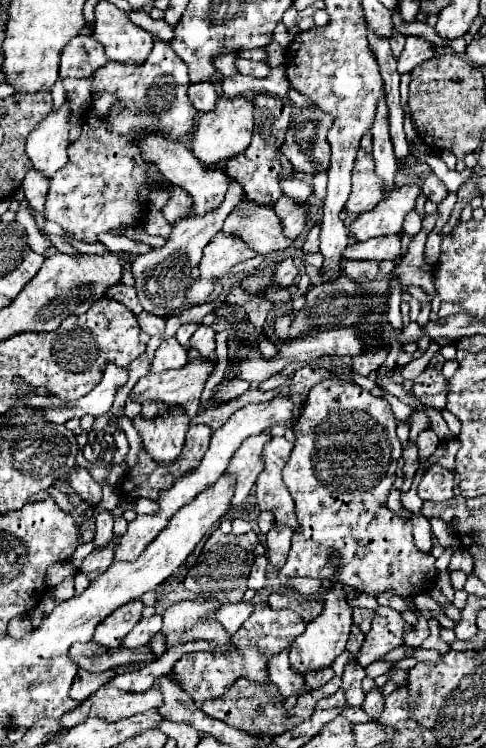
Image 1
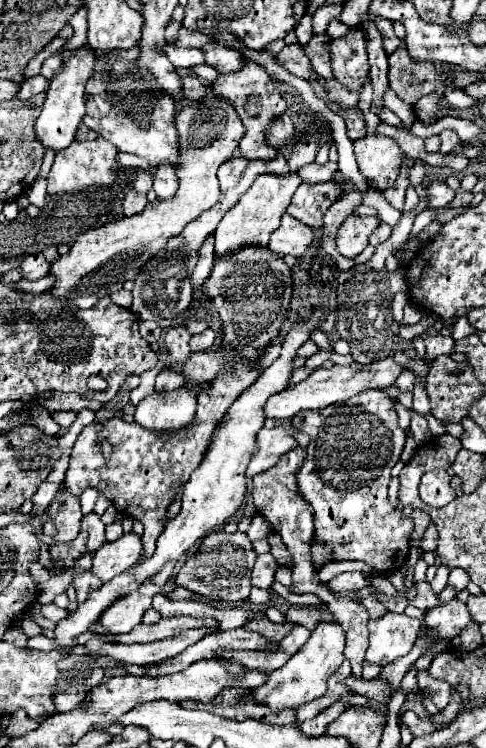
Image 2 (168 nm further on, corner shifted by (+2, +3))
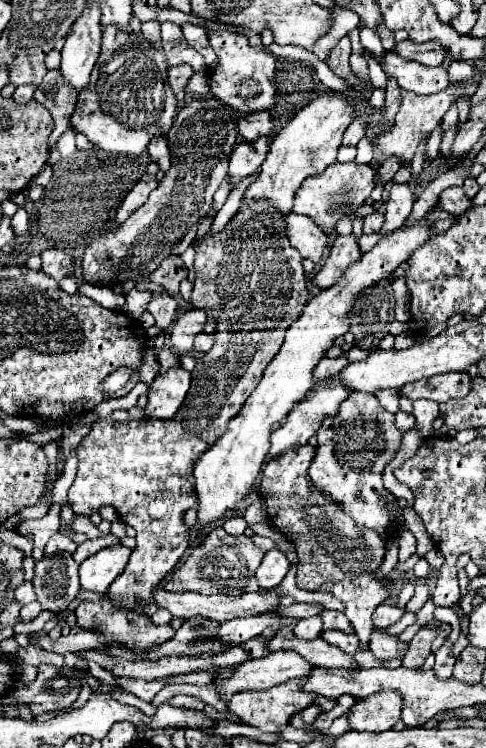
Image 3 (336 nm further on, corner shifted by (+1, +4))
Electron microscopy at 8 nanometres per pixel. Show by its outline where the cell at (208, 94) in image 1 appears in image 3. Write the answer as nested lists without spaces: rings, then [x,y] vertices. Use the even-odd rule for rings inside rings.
[[[171,66],[169,68],[169,76],[167,76],[167,82],[171,86],[171,90],[177,94],[185,88],[187,80],[191,78],[193,74],[193,68],[191,66]]]

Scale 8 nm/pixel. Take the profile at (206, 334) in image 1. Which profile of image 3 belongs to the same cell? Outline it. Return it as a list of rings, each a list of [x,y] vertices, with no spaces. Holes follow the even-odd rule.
[[[203,332],[203,334],[197,334],[195,346],[193,346],[195,352],[203,354],[203,352],[207,352],[211,346],[213,346],[213,336],[211,336],[211,334],[205,334],[205,332]]]

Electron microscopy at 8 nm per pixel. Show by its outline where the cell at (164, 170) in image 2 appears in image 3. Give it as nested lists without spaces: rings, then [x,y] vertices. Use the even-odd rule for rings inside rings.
[[[153,138],[153,142],[149,142],[149,154],[151,158],[161,166],[163,172],[169,170],[169,146],[167,146],[167,138]]]

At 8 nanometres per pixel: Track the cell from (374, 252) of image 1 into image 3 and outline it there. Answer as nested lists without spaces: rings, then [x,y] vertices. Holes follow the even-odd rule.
[[[373,212],[369,216],[363,218],[363,234],[373,234],[373,232],[379,232],[379,228],[383,226],[385,218],[381,212]]]

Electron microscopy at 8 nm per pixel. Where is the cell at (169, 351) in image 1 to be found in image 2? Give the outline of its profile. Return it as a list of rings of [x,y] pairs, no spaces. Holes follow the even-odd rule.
[[[170,327],[164,333],[164,347],[174,363],[182,363],[184,359],[188,359],[190,355],[188,341],[190,341],[190,333],[186,331],[186,327]]]

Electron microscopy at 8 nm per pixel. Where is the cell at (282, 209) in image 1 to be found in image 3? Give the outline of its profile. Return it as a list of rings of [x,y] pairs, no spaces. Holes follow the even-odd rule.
[[[355,160],[345,162],[345,164],[335,162],[333,166],[329,166],[329,170],[325,170],[319,176],[307,178],[299,186],[299,190],[295,194],[293,212],[313,218],[313,222],[325,234],[333,234],[339,218],[343,218],[347,214],[351,218],[355,218],[355,212],[369,200],[373,188],[375,188],[375,172],[373,172],[373,168],[369,164],[357,164]]]

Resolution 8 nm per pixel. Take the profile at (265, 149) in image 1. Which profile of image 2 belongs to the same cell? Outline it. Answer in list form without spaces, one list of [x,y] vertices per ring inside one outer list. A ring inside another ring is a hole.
[[[244,59],[244,61],[246,61],[246,65],[244,65],[242,71],[220,75],[220,79],[214,83],[214,93],[220,95],[220,97],[230,99],[230,103],[234,105],[236,113],[240,115],[240,119],[246,127],[246,133],[240,139],[240,155],[244,159],[274,159],[278,151],[266,143],[266,133],[264,131],[266,131],[268,123],[272,123],[276,117],[280,117],[280,113],[286,111],[286,101],[272,87],[274,81],[264,71],[264,67],[256,65],[252,59]]]

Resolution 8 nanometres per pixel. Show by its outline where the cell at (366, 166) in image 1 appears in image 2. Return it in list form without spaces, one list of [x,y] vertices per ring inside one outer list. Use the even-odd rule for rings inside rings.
[[[384,135],[356,139],[356,161],[360,173],[374,189],[386,191],[392,187],[402,163],[404,151]]]

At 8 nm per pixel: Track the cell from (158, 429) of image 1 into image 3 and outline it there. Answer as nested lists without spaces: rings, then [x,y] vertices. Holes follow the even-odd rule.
[[[173,366],[165,374],[159,374],[153,386],[149,388],[149,402],[145,406],[145,416],[151,418],[175,416],[185,400],[189,384],[191,374],[181,366]]]

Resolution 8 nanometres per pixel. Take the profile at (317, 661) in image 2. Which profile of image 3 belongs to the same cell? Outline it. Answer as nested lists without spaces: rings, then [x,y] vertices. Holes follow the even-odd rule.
[[[295,678],[293,682],[285,682],[281,686],[273,686],[269,690],[261,690],[261,692],[255,692],[255,690],[247,690],[247,692],[239,692],[239,694],[233,694],[233,698],[227,702],[227,708],[229,712],[233,712],[243,724],[249,724],[249,726],[257,726],[261,728],[263,732],[277,732],[281,730],[281,726],[285,726],[289,722],[289,718],[307,708],[315,694],[307,694],[301,690],[301,684],[305,682],[305,678]]]

